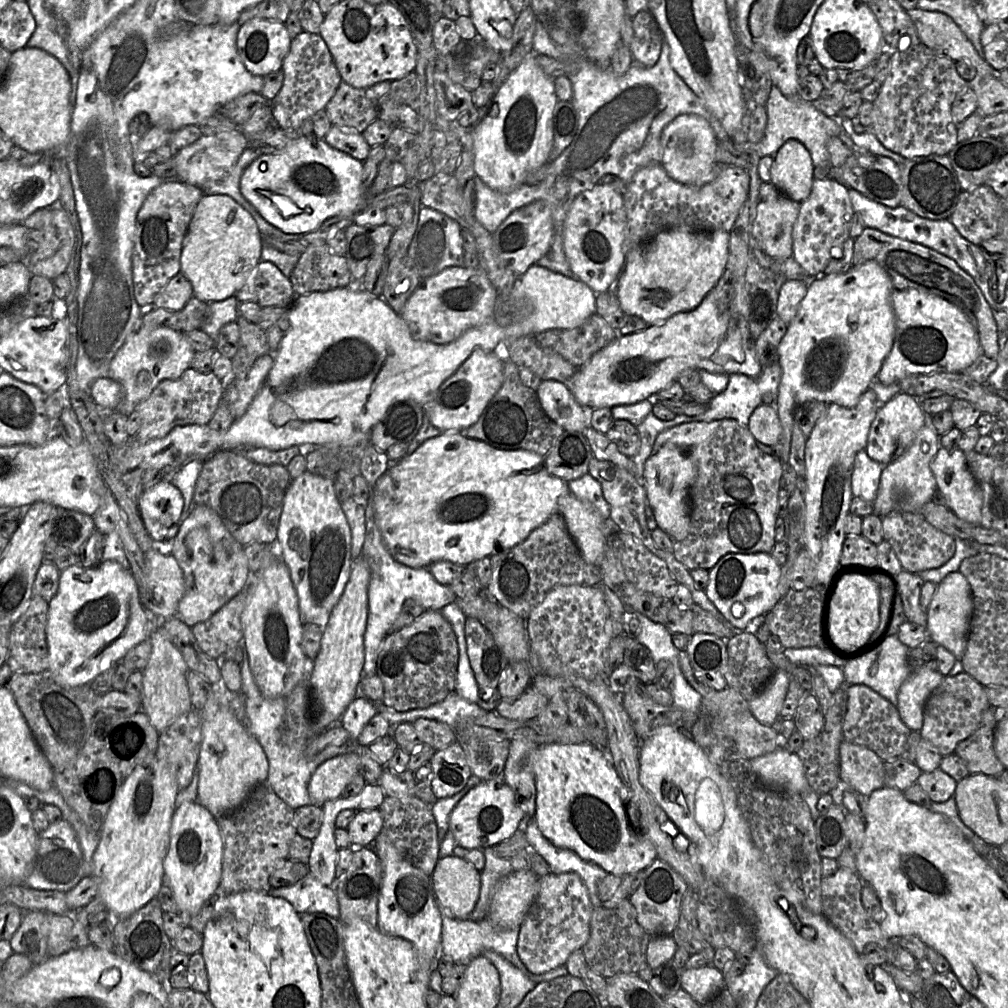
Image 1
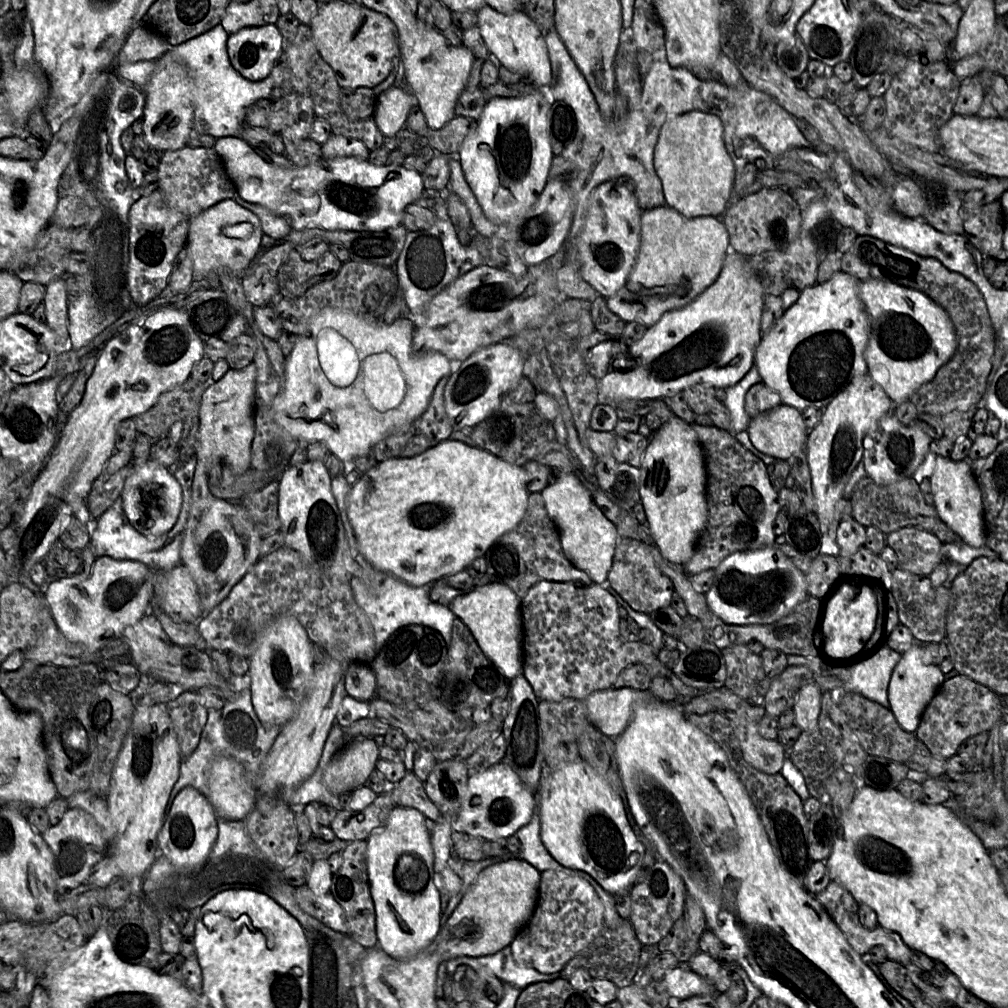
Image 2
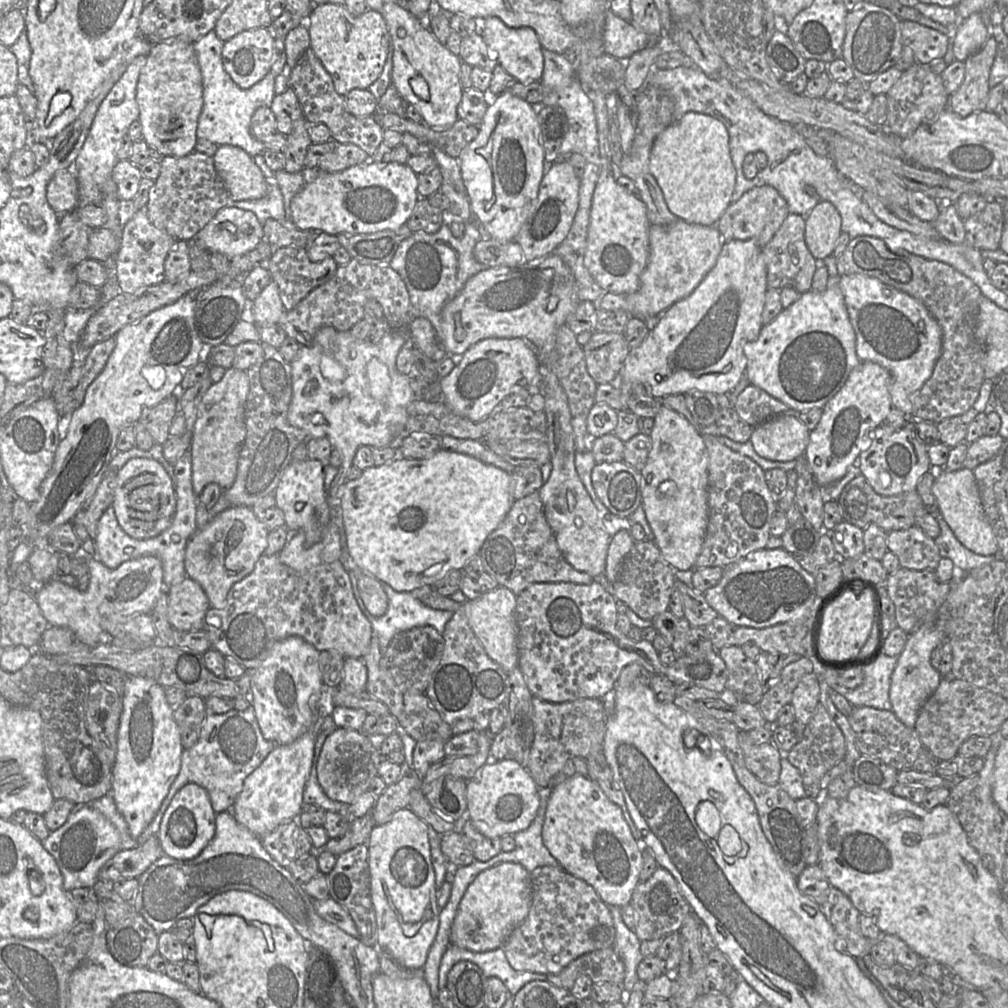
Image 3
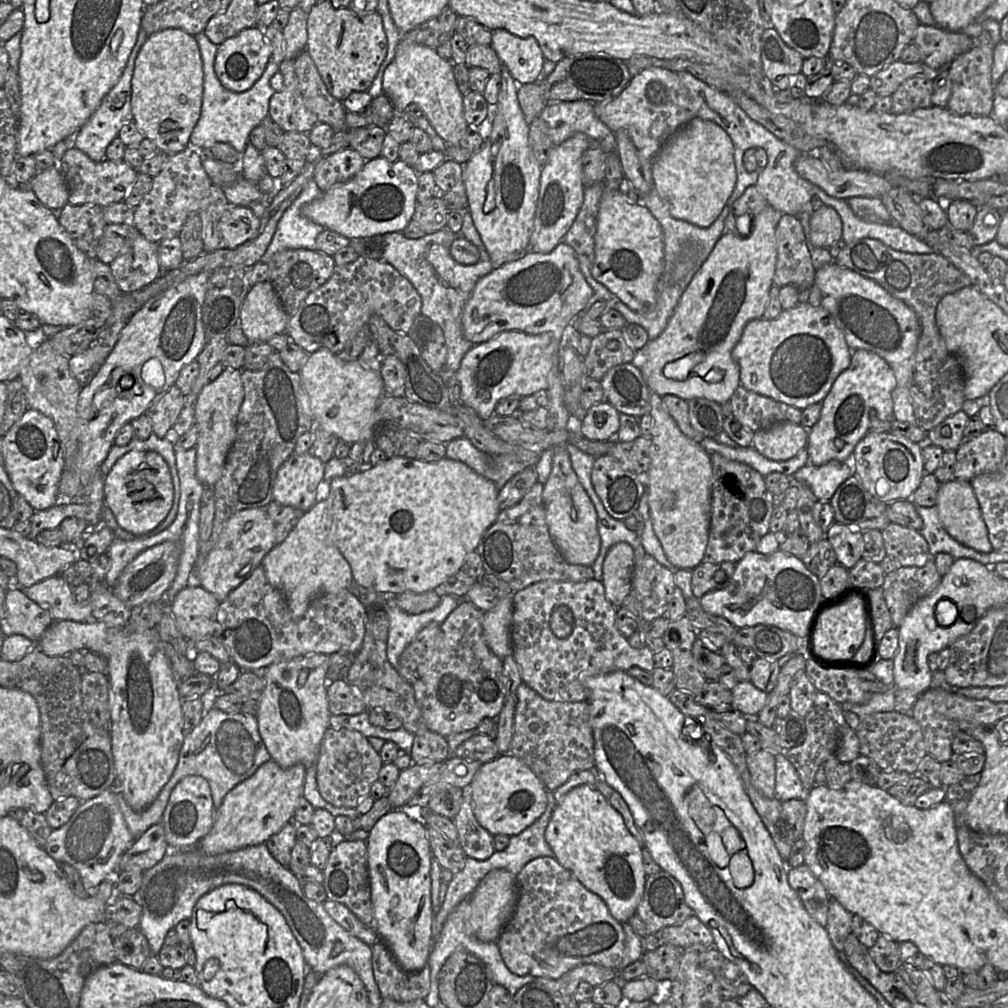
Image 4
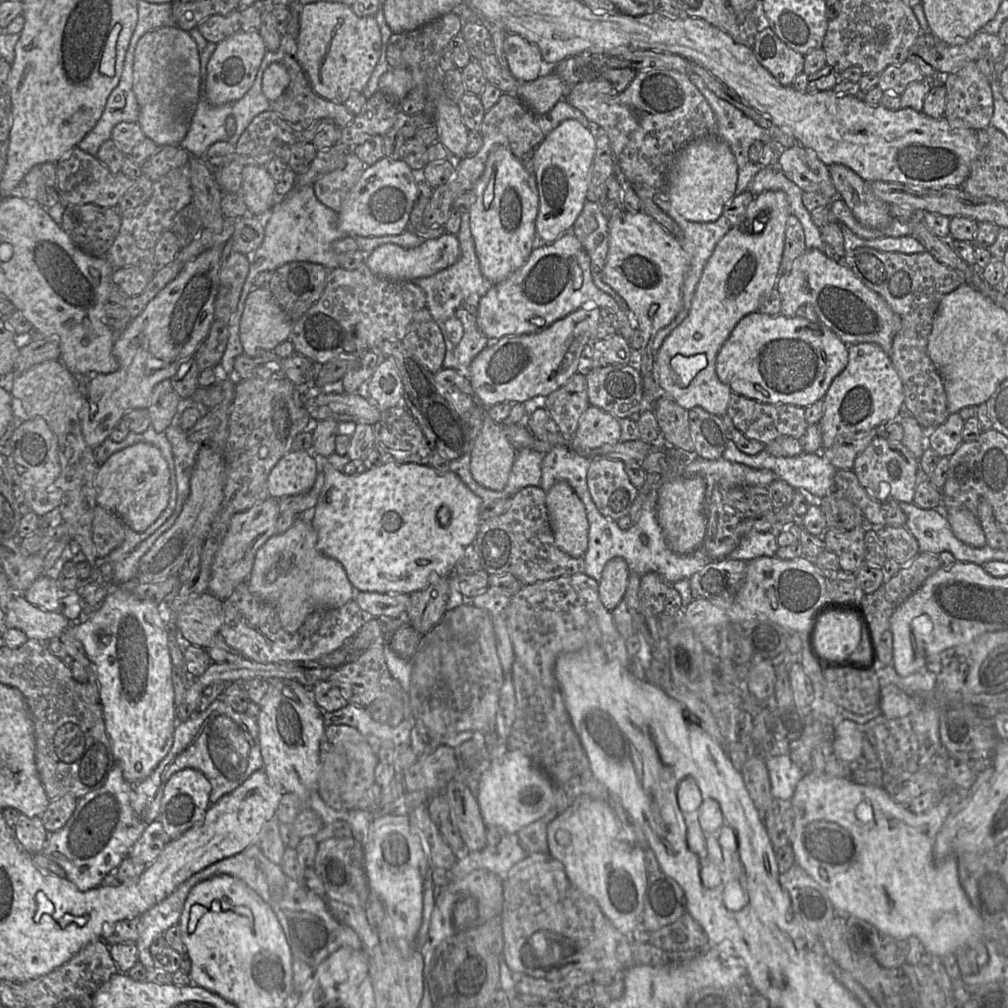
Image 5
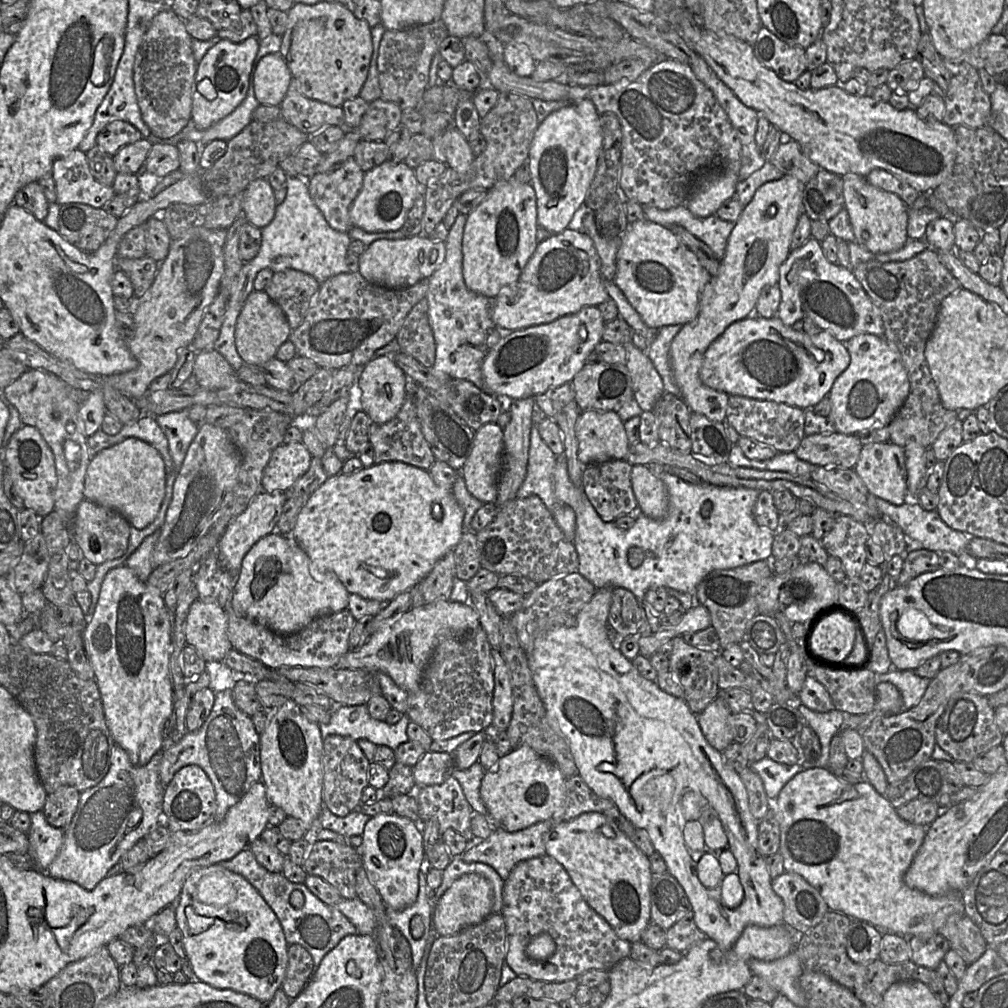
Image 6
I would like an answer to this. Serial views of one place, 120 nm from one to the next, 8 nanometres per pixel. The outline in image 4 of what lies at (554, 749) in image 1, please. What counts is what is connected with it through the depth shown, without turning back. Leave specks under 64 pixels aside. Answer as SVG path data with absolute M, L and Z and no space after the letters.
M582 784L572 788L552 811L544 837L558 863L570 871L586 889L600 897L610 914L618 922L628 922L636 914L647 878L644 872L641 848L627 830L622 816L595 786Z

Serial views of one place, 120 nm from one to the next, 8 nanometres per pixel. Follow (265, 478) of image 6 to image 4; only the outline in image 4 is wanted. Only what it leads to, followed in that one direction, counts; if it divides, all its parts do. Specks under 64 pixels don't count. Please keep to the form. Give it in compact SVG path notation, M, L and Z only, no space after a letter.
M293 453L278 469L273 500L300 510L310 510L324 478L325 464L310 453Z

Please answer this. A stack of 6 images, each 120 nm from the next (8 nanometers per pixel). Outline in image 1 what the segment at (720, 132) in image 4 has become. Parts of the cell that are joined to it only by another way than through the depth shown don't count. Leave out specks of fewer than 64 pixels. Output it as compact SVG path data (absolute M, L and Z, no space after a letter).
M682 114L672 120L662 131L661 147L663 156L661 164L667 174L675 181L691 186L701 186L711 182L717 175L719 167L716 163L716 149L718 140L710 123L696 114Z

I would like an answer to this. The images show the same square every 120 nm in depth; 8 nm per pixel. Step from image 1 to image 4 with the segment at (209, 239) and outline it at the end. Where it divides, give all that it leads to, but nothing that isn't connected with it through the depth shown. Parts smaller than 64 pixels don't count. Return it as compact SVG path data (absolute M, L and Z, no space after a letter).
M229 206L221 218L219 229L222 246L234 249L255 238L261 219L249 207Z

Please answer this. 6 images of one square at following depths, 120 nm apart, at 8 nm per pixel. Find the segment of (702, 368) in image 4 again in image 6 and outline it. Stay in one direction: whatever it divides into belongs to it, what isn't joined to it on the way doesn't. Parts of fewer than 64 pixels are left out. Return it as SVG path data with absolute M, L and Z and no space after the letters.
M784 175L756 190L728 237L717 274L701 292L696 318L684 324L672 340L670 364L674 380L693 413L703 414L712 421L725 421L729 395L704 385L699 376L705 351L729 325L754 313L763 287L777 284L779 268L791 252L791 238L803 212L804 186L796 177Z

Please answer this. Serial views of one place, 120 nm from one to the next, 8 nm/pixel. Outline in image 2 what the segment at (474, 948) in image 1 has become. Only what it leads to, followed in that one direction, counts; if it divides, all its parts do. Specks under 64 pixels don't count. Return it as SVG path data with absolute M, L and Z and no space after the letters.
M509 946L490 955L478 957L460 956L450 959L446 962L447 975L452 975L459 965L468 965L475 971L486 969L504 984L510 984L518 989L524 989L537 982L553 981L560 976L560 972L542 974L533 968L518 965L513 959Z

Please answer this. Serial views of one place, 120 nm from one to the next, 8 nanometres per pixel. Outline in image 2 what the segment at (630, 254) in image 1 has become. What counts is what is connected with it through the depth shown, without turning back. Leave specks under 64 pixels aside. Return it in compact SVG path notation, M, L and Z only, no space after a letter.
M666 205L644 210L636 261L624 286L606 298L607 307L626 323L638 321L649 328L665 313L687 306L710 287L729 251L729 234L719 217L687 218Z

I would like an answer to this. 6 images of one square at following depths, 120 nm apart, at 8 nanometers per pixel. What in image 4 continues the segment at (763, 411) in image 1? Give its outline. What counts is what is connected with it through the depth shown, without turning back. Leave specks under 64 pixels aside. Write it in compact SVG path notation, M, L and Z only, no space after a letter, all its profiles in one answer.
M782 422L754 432L752 447L770 460L786 461L807 447L808 431L801 424Z

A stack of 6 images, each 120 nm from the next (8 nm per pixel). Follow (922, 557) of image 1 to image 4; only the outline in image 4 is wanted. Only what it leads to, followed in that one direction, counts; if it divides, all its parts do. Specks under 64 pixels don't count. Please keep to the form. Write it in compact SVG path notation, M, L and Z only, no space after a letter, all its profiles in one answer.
M889 523L881 531L886 554L901 567L923 567L929 559L929 546L920 532Z

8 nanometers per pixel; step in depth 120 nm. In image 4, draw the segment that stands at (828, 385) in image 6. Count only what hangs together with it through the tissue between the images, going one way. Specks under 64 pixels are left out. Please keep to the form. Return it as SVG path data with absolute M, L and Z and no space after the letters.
M806 302L806 303L798 303L795 307L791 309L782 310L779 316L776 317L775 319L766 320L764 318L760 318L760 319L755 319L750 321L745 326L740 340L733 348L732 356L740 368L740 385L741 386L746 388L747 390L753 391L760 395L772 398L779 402L786 403L800 410L804 410L805 408L807 408L812 404L823 402L823 400L826 398L826 396L830 392L835 380L843 371L845 371L849 367L851 363L852 350L847 345L843 331L837 326L831 314L827 310L825 310L821 305L812 306L809 302Z

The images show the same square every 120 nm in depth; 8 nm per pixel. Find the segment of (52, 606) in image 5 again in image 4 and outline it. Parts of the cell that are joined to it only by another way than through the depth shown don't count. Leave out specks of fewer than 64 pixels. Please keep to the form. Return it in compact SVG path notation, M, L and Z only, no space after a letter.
M60 575L49 577L30 587L22 588L26 597L50 612L54 621L97 622L92 616L89 599L78 603L73 597L73 588Z

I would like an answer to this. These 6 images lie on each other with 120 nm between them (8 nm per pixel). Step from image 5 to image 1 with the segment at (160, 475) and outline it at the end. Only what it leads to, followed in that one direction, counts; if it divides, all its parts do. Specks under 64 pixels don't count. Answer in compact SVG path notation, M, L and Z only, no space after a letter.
M159 482L145 489L138 501L143 524L154 542L172 542L181 523L184 498L170 482Z

